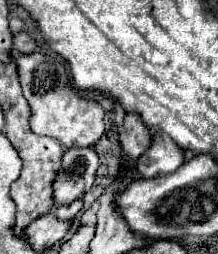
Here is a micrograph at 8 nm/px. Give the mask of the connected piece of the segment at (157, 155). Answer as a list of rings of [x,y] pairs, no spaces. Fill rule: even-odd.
[[[154,134],[150,148],[136,160],[136,170],[142,178],[152,174],[170,174],[184,164],[184,150],[166,134]]]

